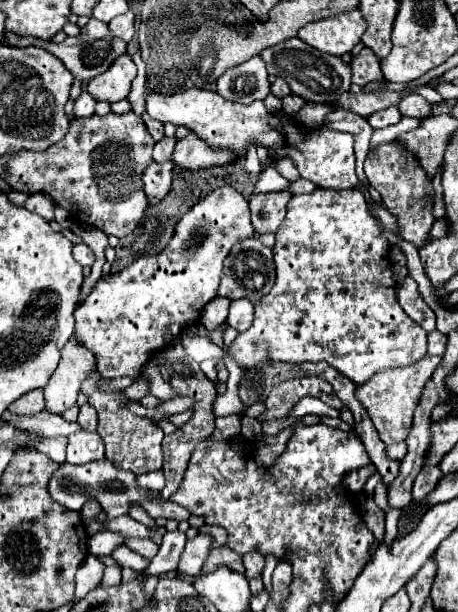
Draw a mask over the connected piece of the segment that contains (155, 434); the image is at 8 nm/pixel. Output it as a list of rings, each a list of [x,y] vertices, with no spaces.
[[[88,377],[80,385],[80,393],[84,393],[88,397],[88,403],[98,413],[100,437],[102,437],[102,441],[106,445],[108,461],[112,461],[116,469],[134,471],[136,475],[158,471],[162,467],[162,459],[164,459],[162,449],[160,449],[164,431],[158,427],[156,421],[146,419],[146,417],[138,417],[132,411],[128,411],[128,401],[130,399],[124,395],[124,391],[104,393],[104,391],[100,391],[100,383],[102,383],[102,379]]]

